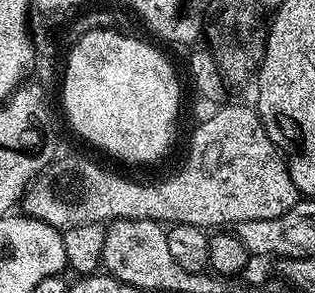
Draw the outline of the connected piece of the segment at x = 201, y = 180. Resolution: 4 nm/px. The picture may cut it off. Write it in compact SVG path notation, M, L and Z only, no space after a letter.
M229 104L214 108L217 110L194 131L193 138L189 141L189 158L174 177L157 181L154 185L144 185L141 181L120 177L85 157L61 155L39 173L25 190L24 216L34 217L62 231L90 223L112 223L127 219L197 225L200 229L209 231L214 227L236 227L240 221L275 219L291 211L291 207L295 207L299 200L297 187L291 179L284 157L275 147L275 143L271 143L261 118L257 116L256 108L249 106L248 109L245 105Z

